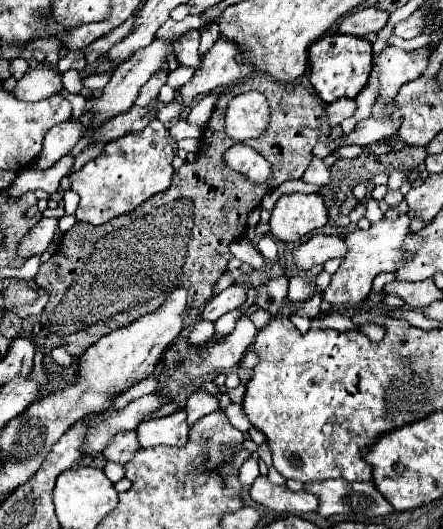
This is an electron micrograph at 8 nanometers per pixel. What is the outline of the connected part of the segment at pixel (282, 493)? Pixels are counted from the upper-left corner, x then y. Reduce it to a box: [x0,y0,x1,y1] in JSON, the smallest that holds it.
[250,477,318,513]

